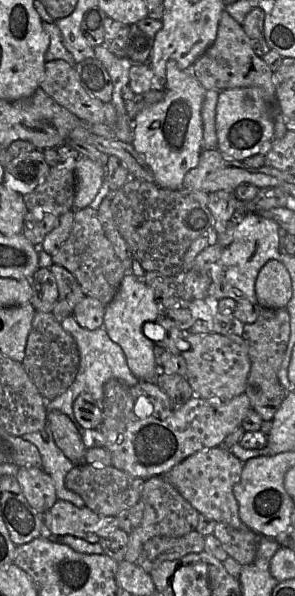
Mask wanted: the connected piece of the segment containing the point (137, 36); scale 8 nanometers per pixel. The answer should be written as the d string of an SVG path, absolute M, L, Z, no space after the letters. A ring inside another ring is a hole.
M149 17L130 25L127 58L132 65L149 62L156 34L162 26L162 20L154 20Z

